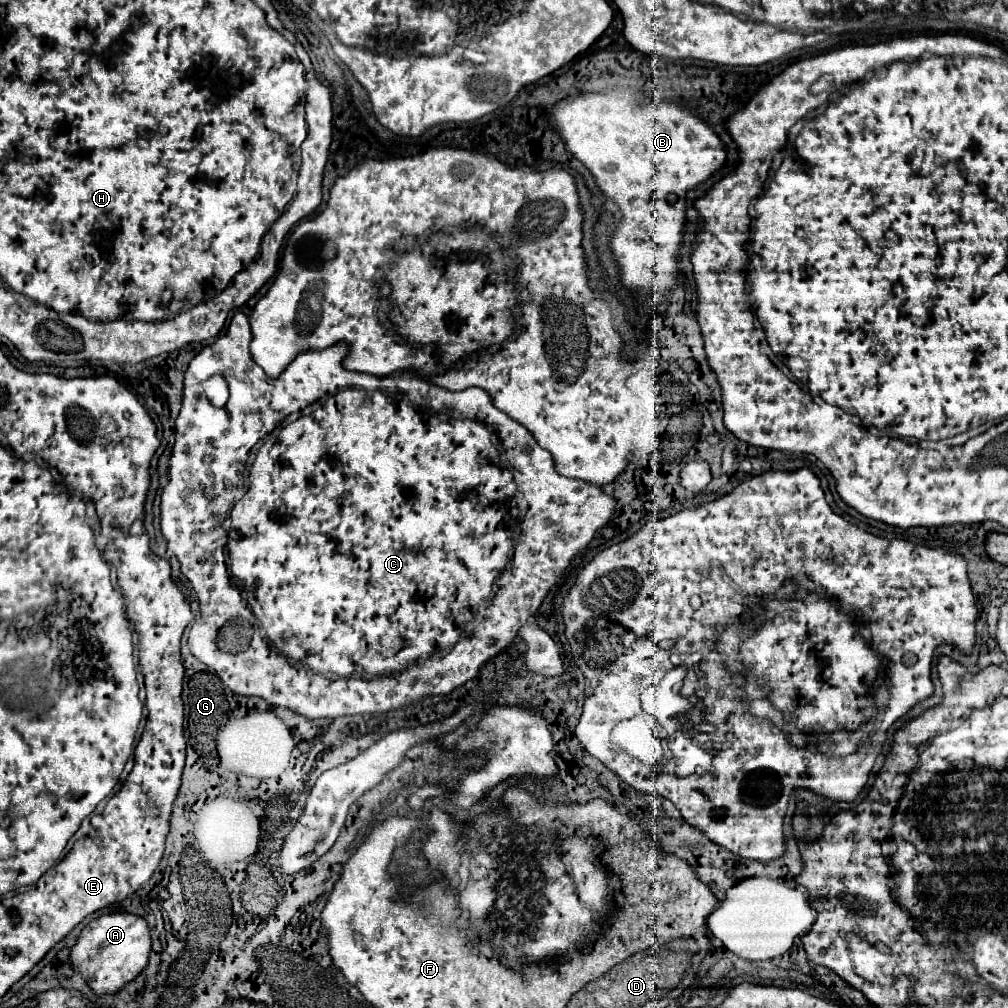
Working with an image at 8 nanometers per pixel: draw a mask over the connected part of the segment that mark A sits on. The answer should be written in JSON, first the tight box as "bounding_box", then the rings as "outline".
{"bounding_box":[71,912,151,994],"outline":[[[115,912],[105,914],[83,928],[77,944],[71,948],[71,962],[97,994],[109,994],[123,988],[123,984],[127,984],[147,966],[149,952],[151,930],[147,920],[137,914]]]}

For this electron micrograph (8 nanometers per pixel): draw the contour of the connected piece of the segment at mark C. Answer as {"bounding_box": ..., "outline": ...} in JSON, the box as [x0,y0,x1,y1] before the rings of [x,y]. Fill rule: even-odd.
{"bounding_box":[161,312,615,720],"outline":[[[235,312],[235,316],[233,316],[233,320],[231,320],[231,328],[229,328],[229,330],[227,330],[227,334],[225,334],[225,336],[221,336],[221,338],[217,338],[217,342],[213,342],[213,344],[209,344],[209,346],[205,346],[205,348],[203,348],[203,350],[201,350],[201,352],[199,352],[199,354],[197,354],[197,356],[195,356],[195,358],[193,358],[193,360],[191,360],[191,362],[189,362],[189,368],[187,368],[187,370],[185,370],[185,382],[183,382],[183,404],[181,404],[181,412],[179,412],[179,416],[177,416],[177,420],[175,420],[175,446],[173,446],[173,452],[171,452],[171,458],[169,458],[169,482],[167,482],[167,486],[165,486],[165,488],[163,488],[163,494],[161,494],[161,534],[163,534],[163,538],[165,538],[165,540],[167,540],[167,550],[169,550],[169,552],[173,552],[173,554],[175,554],[175,556],[177,556],[177,558],[179,558],[179,562],[181,562],[181,574],[185,574],[185,576],[187,576],[187,580],[189,580],[189,582],[191,582],[191,586],[193,586],[193,590],[195,590],[195,594],[197,594],[197,598],[199,598],[199,606],[201,606],[201,616],[199,616],[199,618],[197,618],[197,620],[195,620],[195,624],[193,624],[193,626],[191,626],[191,630],[189,630],[189,650],[191,650],[191,654],[193,654],[193,656],[195,656],[195,658],[197,658],[197,660],[201,660],[201,662],[203,662],[203,664],[207,664],[207,666],[209,666],[209,668],[213,668],[213,670],[215,670],[215,672],[217,672],[217,676],[219,676],[219,678],[221,678],[221,680],[223,680],[223,684],[225,684],[225,686],[229,686],[229,688],[231,688],[231,690],[233,690],[233,692],[235,692],[235,694],[241,694],[241,696],[257,696],[257,698],[263,698],[263,700],[265,700],[265,702],[267,702],[267,704],[271,704],[271,706],[281,706],[281,708],[289,708],[289,710],[291,710],[291,712],[295,712],[295,714],[299,714],[299,716],[303,716],[303,718],[309,718],[309,720],[319,720],[319,718],[339,718],[339,716],[353,716],[353,714],[385,714],[385,712],[389,712],[389,710],[401,710],[401,708],[407,708],[407,706],[413,706],[413,704],[417,704],[417,702],[421,702],[421,700],[423,700],[423,698],[427,698],[427,696],[447,696],[447,694],[451,694],[451,692],[453,692],[453,690],[455,690],[455,688],[457,688],[457,686],[463,686],[463,684],[465,684],[465,682],[467,682],[467,680],[473,680],[473,678],[477,678],[477,674],[479,674],[479,670],[481,670],[481,666],[483,666],[483,664],[485,664],[485,662],[489,662],[489,660],[491,660],[491,658],[495,658],[495,656],[497,656],[497,654],[499,654],[499,652],[503,652],[503,650],[505,650],[505,648],[507,648],[507,646],[509,646],[509,644],[511,644],[511,642],[513,642],[513,640],[515,640],[515,638],[517,638],[517,630],[519,630],[519,628],[521,628],[521,626],[523,626],[523,624],[525,624],[525,622],[527,622],[527,620],[529,620],[529,618],[533,618],[533,616],[535,616],[535,612],[537,612],[537,610],[539,610],[539,606],[541,606],[541,604],[543,604],[543,600],[545,600],[545,596],[547,596],[547,594],[549,594],[549,590],[551,590],[551,588],[553,588],[553,586],[555,586],[555,584],[557,584],[557,582],[559,582],[559,580],[561,580],[561,576],[563,576],[563,574],[565,574],[565,572],[567,572],[567,568],[569,568],[569,564],[571,564],[571,560],[573,560],[573,558],[575,558],[575,556],[577,556],[577,554],[581,554],[581,552],[583,552],[583,550],[585,550],[585,548],[587,548],[587,546],[589,546],[589,542],[591,542],[591,540],[593,540],[593,536],[595,536],[595,532],[597,532],[597,530],[599,530],[599,528],[603,528],[603,526],[607,526],[607,524],[609,524],[609,522],[611,522],[611,518],[613,518],[613,514],[615,514],[615,500],[613,500],[613,498],[611,498],[611,496],[607,496],[607,494],[605,494],[605,492],[603,492],[603,490],[601,490],[601,488],[599,488],[599,486],[597,486],[597,484],[591,484],[591,482],[585,482],[585,480],[575,480],[575,478],[565,478],[565,476],[561,476],[561,474],[559,474],[559,472],[557,472],[557,470],[555,470],[555,464],[553,464],[553,460],[551,460],[551,454],[549,454],[549,452],[547,452],[547,450],[543,450],[543,448],[541,448],[541,446],[539,446],[539,444],[537,444],[537,440],[535,440],[535,438],[533,438],[533,436],[531,436],[531,432],[529,432],[529,430],[527,430],[527,428],[525,428],[525,426],[521,426],[521,424],[519,424],[519,422],[515,422],[515,420],[513,420],[513,418],[511,418],[511,416],[507,416],[507,414],[505,414],[505,412],[501,412],[501,410],[499,410],[499,408],[497,408],[497,406],[495,406],[495,404],[493,404],[493,398],[491,398],[491,396],[489,396],[489,392],[485,392],[485,390],[483,390],[483,388],[465,388],[465,390],[459,390],[459,392],[451,392],[451,390],[447,390],[447,388],[439,388],[439,386],[435,386],[435,384],[431,384],[431,382],[429,382],[429,380],[423,380],[423,376],[417,376],[417,374],[415,374],[415,372],[411,372],[411,370],[399,370],[399,372],[393,372],[393,374],[389,374],[389,376],[371,376],[371,374],[359,374],[359,372],[351,372],[351,370],[347,370],[347,368],[345,368],[345,366],[343,366],[343,360],[345,360],[345,358],[347,358],[347,354],[349,354],[349,344],[343,344],[343,342],[339,342],[339,344],[333,344],[333,346],[329,346],[329,348],[325,348],[325,350],[305,350],[305,352],[299,352],[299,354],[297,354],[297,356],[295,356],[295,358],[293,358],[293,362],[291,362],[291,364],[289,364],[289,366],[287,366],[287,368],[285,368],[285,370],[283,370],[283,374],[281,374],[281,376],[279,376],[279,378],[269,378],[269,376],[267,376],[267,374],[265,374],[265,372],[263,372],[263,370],[261,370],[261,368],[259,368],[259,366],[257,366],[257,364],[255,364],[255,362],[253,362],[253,358],[251,358],[251,352],[249,352],[249,344],[251,344],[251,340],[253,340],[253,336],[251,336],[251,328],[249,328],[249,318],[247,318],[247,316],[245,316],[245,314],[243,314],[243,312]],[[215,374],[221,374],[221,376],[223,376],[223,378],[225,378],[225,382],[227,382],[227,386],[229,386],[229,402],[227,402],[227,404],[225,404],[225,408],[215,408],[215,406],[211,406],[211,404],[209,404],[209,400],[207,400],[207,396],[205,396],[205,392],[203,392],[203,388],[201,388],[201,382],[205,382],[205,380],[209,380],[209,378],[211,378],[211,376],[215,376]],[[321,398],[327,398],[327,400],[325,400],[325,402],[323,402],[323,404],[319,404],[319,406],[317,406],[317,408],[315,408],[315,410],[313,410],[313,412],[311,412],[311,414],[309,414],[309,416],[301,416],[301,418],[297,418],[297,420],[295,420],[295,422],[291,422],[291,424],[287,424],[287,426],[281,426],[281,428],[277,428],[277,430],[275,430],[275,432],[273,432],[273,434],[271,434],[271,436],[269,436],[269,438],[267,438],[267,440],[265,440],[265,444],[263,444],[263,446],[261,446],[261,448],[259,448],[259,452],[257,452],[257,454],[255,454],[255,460],[253,460],[253,462],[251,462],[251,466],[249,466],[249,476],[247,476],[247,480],[249,480],[249,488],[247,488],[247,492],[245,492],[245,496],[243,496],[243,478],[241,478],[241,476],[243,476],[243,470],[245,470],[245,468],[243,468],[243,464],[247,464],[247,460],[249,460],[249,454],[251,454],[251,452],[253,452],[253,448],[255,448],[255,444],[257,444],[257,442],[259,442],[259,440],[261,440],[261,438],[263,438],[263,436],[267,436],[267,434],[269,434],[269,432],[271,432],[271,430],[273,430],[273,428],[275,428],[275,426],[277,426],[277,424],[279,424],[279,422],[281,422],[281,420],[283,420],[283,418],[285,418],[285,416],[289,416],[289,414],[293,414],[293,412],[299,412],[299,410],[301,410],[301,408],[305,408],[305,406],[309,406],[309,404],[313,404],[313,402],[317,402],[317,400],[321,400]],[[415,402],[417,402],[417,404],[419,404],[419,406],[423,406],[423,404],[425,404],[425,402],[427,402],[427,406],[431,406],[431,408],[433,408],[433,410],[451,410],[451,414],[453,414],[453,416],[457,416],[457,418],[453,418],[453,416],[451,416],[451,414],[447,414],[447,412],[437,412],[437,414],[435,414],[435,412],[427,412],[427,410],[423,410],[423,408],[419,408],[419,406],[415,406]],[[231,504],[235,504],[235,506],[233,506],[233,510],[231,510],[231,530],[229,530],[229,528],[228,528],[228,519],[229,519],[229,511],[230,511],[230,508],[231,508]],[[514,514],[519,514],[519,517],[520,517],[520,519],[521,519],[521,520],[522,520],[522,521],[521,521],[521,522],[522,522],[522,523],[521,523],[521,524],[519,524],[519,522],[517,522],[517,520],[515,520],[515,516],[514,516]],[[483,602],[489,602],[489,606],[487,606],[487,614],[485,614],[485,618],[483,618],[483,620],[481,620],[481,622],[479,622],[479,624],[477,624],[477,628],[475,628],[475,634],[473,634],[473,636],[471,636],[471,638],[463,638],[463,640],[459,640],[459,638],[461,638],[461,636],[463,636],[463,626],[465,626],[465,624],[471,624],[471,622],[473,622],[473,618],[475,618],[475,616],[473,616],[473,612],[475,612],[475,610],[477,610],[477,606],[479,606],[479,604],[483,604]],[[263,634],[265,634],[265,636],[267,636],[267,638],[269,638],[269,642],[271,642],[271,644],[267,644],[267,642],[265,642],[265,640],[263,640]],[[319,674],[323,674],[323,676],[337,676],[337,678],[355,678],[355,676],[357,676],[357,678],[363,678],[363,676],[377,676],[377,678],[379,678],[379,676],[381,676],[381,678],[379,678],[379,680],[327,680],[327,678],[323,678],[323,676],[319,676]]]}

